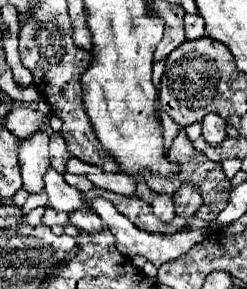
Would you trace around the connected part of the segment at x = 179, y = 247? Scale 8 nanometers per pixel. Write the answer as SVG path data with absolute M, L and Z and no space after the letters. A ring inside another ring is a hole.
M98 197L98 199L92 199L92 209L102 217L102 221L106 223L106 227L112 231L112 235L116 237L116 247L122 255L126 257L136 257L136 255L142 255L146 257L150 263L154 263L156 267L160 267L162 263L166 261L172 261L172 259L178 259L182 257L188 249L192 249L194 245L198 245L198 241L204 241L210 233L214 233L216 229L214 227L206 227L206 229L194 229L194 231L176 231L176 233L148 233L148 231L142 231L138 229L136 225L132 225L132 221L124 215L120 215L116 211L116 207Z

